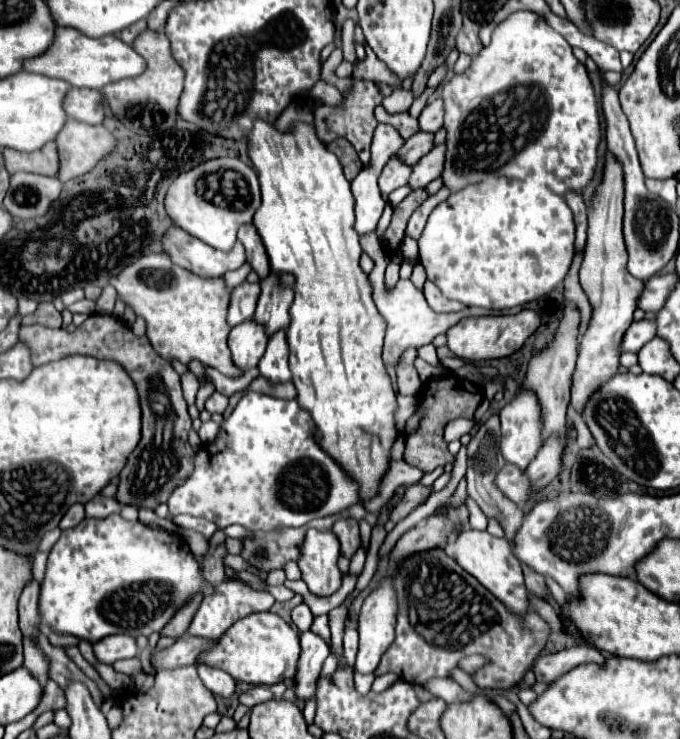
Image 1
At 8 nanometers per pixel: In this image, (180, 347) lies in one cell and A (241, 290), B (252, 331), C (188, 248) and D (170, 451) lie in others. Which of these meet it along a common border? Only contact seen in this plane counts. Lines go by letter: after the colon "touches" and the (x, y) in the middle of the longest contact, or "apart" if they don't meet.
A: touches (227, 311)
B: touches (231, 354)
C: touches (187, 268)
D: touches (155, 350)

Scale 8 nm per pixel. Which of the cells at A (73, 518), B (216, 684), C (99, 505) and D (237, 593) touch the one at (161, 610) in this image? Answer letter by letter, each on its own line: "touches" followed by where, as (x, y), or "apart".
A: touches (76, 525)
B: apart
C: touches (102, 518)
D: touches (211, 594)

